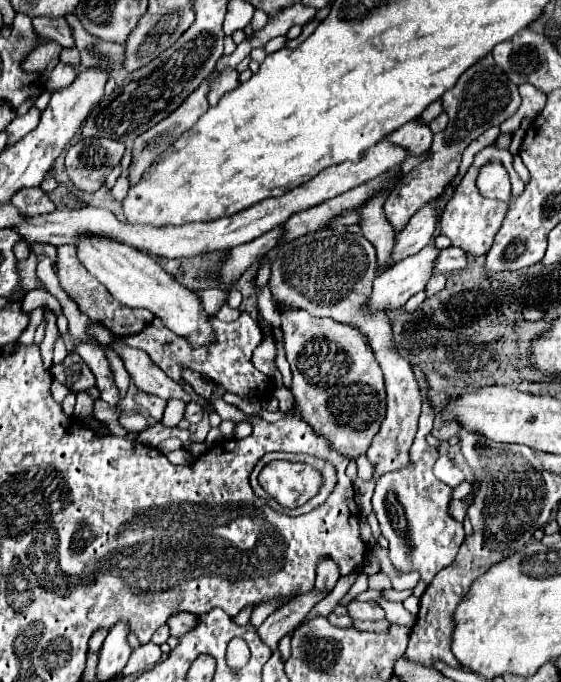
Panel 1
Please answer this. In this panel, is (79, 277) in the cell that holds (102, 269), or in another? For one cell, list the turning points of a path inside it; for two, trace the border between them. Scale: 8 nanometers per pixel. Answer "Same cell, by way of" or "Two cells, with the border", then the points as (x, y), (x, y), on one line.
Two cells, with the border (76, 245), (77, 254), (80, 258), (80, 261), (82, 261), (82, 263), (86, 266), (86, 269), (88, 269), (88, 271), (94, 277)

